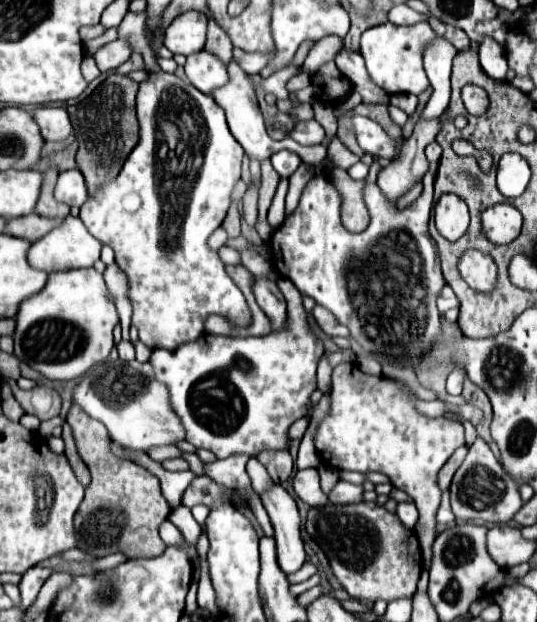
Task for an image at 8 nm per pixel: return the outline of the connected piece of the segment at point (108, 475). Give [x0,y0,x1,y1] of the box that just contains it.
[67,413,169,559]

